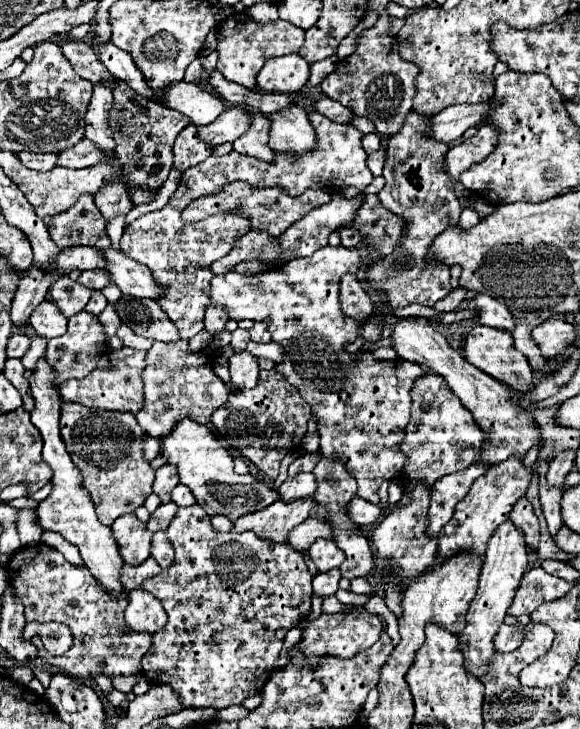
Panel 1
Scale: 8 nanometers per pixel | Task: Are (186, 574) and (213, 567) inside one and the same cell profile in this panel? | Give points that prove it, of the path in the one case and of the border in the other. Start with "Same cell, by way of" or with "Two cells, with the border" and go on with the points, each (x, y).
Same cell, by way of (200, 569)

